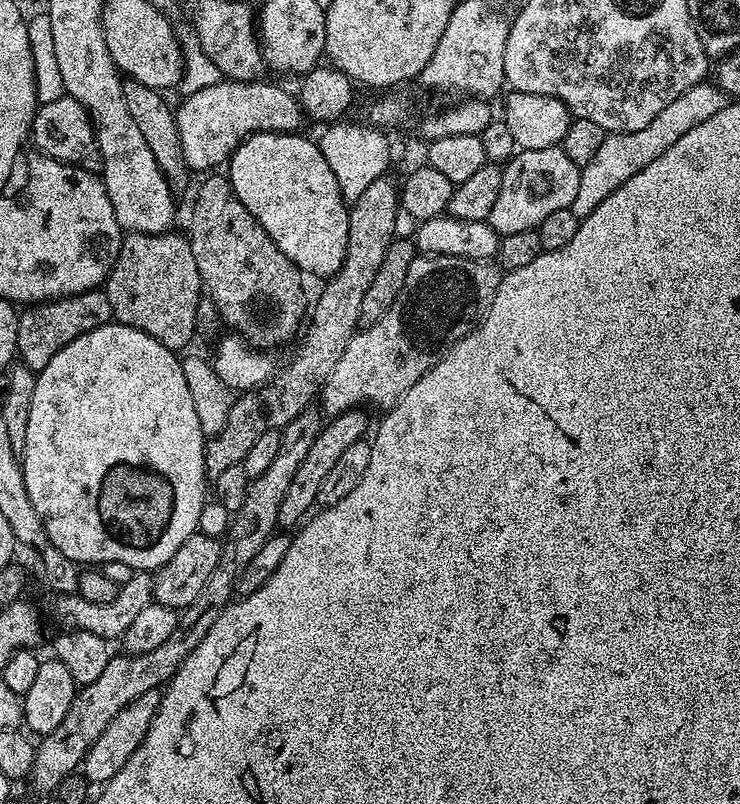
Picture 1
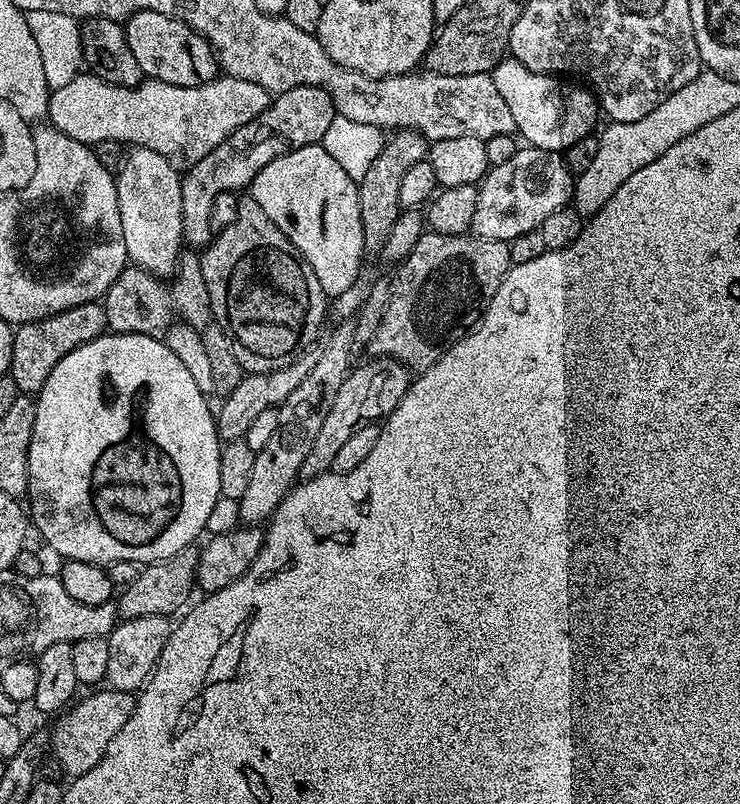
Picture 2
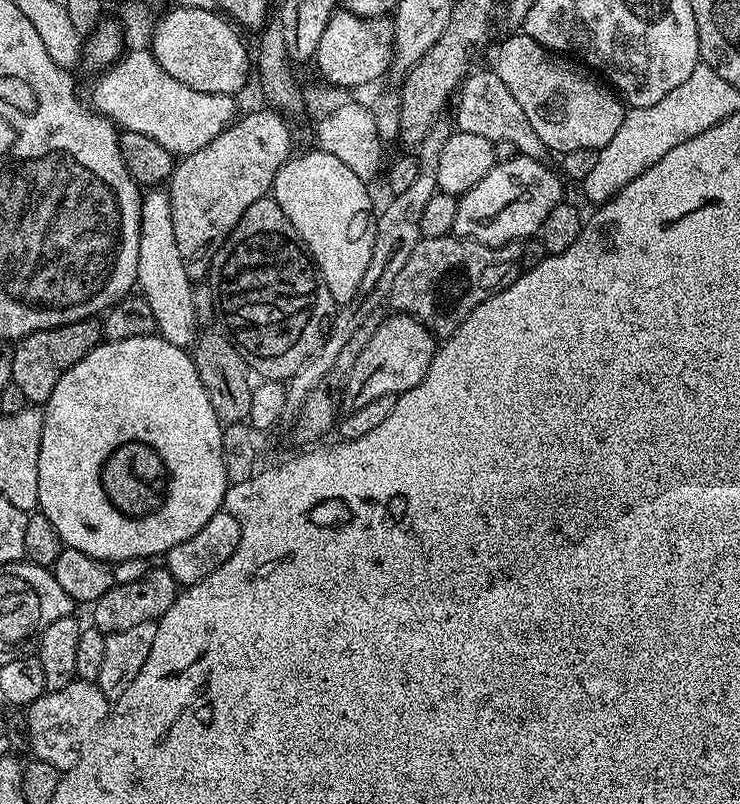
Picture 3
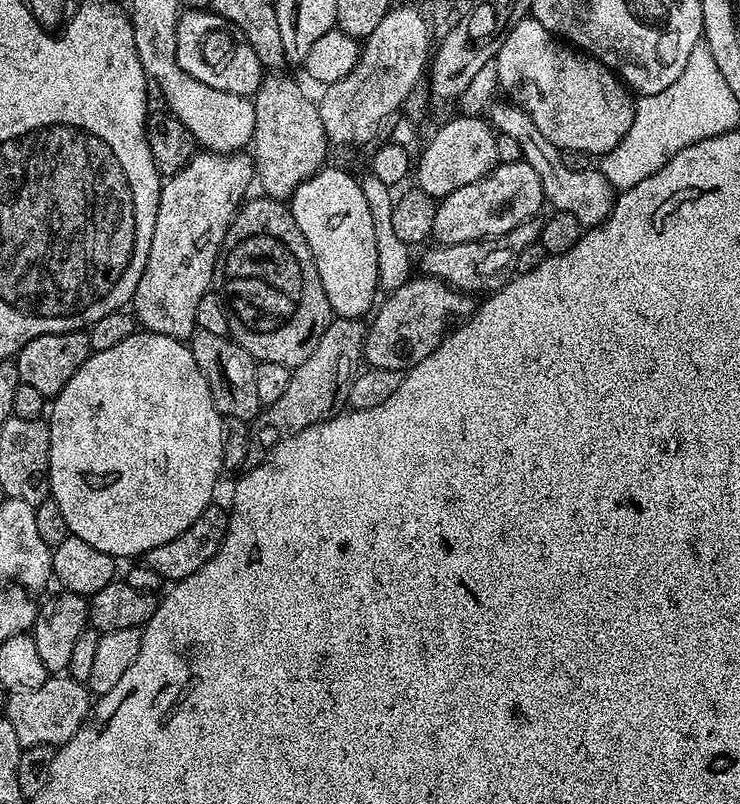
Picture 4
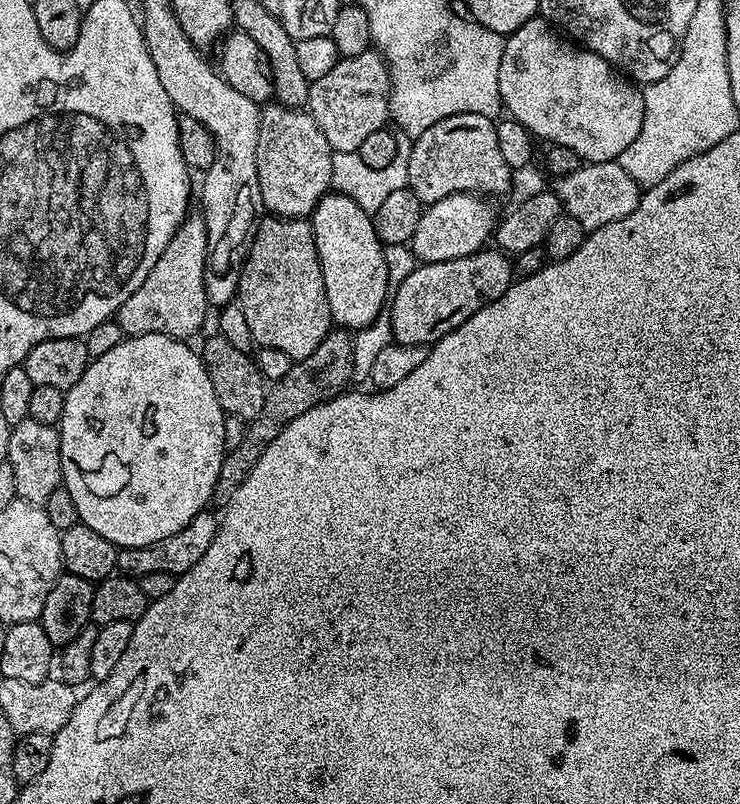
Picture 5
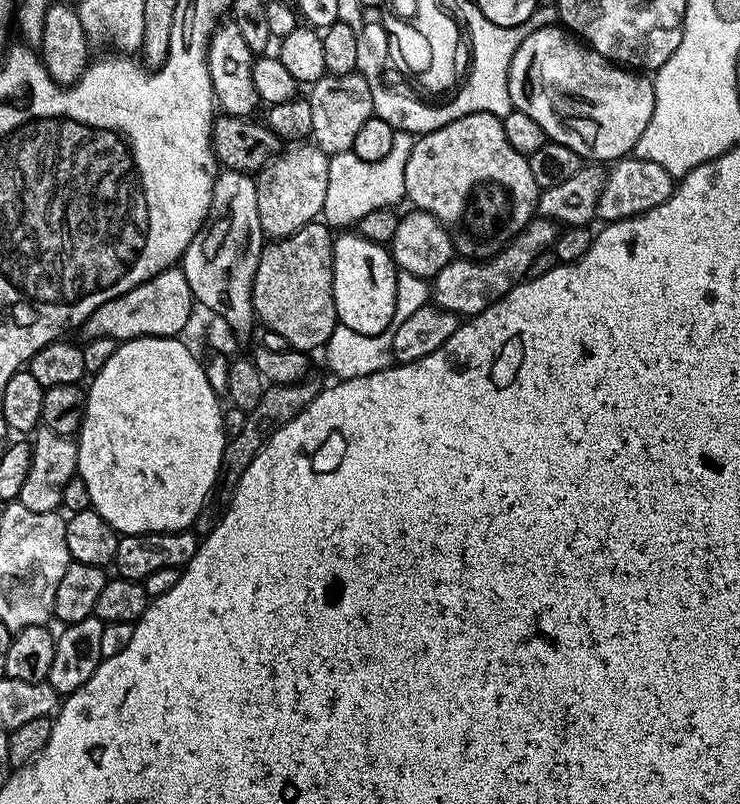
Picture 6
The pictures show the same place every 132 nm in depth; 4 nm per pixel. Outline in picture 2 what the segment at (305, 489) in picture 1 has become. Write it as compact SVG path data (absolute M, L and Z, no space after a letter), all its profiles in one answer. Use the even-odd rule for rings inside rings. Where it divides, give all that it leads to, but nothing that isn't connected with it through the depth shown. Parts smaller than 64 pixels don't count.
M378 356L369 359L369 364L353 367L349 371L346 382L342 382L342 390L334 397L330 406L330 414L326 414L326 422L318 429L314 438L314 446L310 446L310 454L300 467L300 480L309 480L329 471L334 462L334 454L346 443L346 438L354 434L363 424L375 424L383 421L402 402L410 383L410 369L406 364L400 364L389 356Z

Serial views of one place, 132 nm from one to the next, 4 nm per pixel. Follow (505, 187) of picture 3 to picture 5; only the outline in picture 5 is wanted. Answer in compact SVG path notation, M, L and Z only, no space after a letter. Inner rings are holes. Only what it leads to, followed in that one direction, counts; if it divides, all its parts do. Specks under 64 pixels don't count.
M455 192L427 205L421 211L418 230L414 230L410 241L415 259L420 264L450 262L454 258L466 258L481 251L493 239L498 223L498 215L496 216L495 210L487 202L489 203L480 194Z

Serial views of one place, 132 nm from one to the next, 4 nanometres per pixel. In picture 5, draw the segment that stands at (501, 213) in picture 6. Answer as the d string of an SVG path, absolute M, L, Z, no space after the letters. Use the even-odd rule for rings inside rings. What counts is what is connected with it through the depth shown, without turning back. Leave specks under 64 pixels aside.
M473 112L454 114L450 118L442 118L442 122L434 122L434 126L430 126L430 130L426 130L413 139L407 187L412 189L413 194L419 198L421 205L433 204L455 192L496 196L511 186L512 176L514 176L513 168L506 166L506 162L502 159L493 117L474 114Z

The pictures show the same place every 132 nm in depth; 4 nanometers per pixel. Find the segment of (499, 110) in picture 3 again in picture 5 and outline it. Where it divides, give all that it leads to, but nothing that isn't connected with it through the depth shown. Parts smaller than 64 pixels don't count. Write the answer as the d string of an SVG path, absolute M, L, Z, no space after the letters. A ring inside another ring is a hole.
M617 161L598 162L597 164L581 163L574 174L566 174L555 181L554 191L561 202L563 211L578 218L587 230L601 228L610 222L618 222L618 218L626 218L630 210L638 206L642 189L640 185L622 170Z

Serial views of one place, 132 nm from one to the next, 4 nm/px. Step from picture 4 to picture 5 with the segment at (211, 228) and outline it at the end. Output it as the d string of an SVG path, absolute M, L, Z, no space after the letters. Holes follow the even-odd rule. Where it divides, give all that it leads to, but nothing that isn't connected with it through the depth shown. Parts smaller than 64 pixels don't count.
M189 214L178 226L174 238L166 242L162 258L154 262L154 270L146 274L146 282L122 302L115 314L115 321L122 326L125 337L142 334L173 336L187 341L204 324L210 303L204 285L204 266L207 263L207 228L200 214Z

